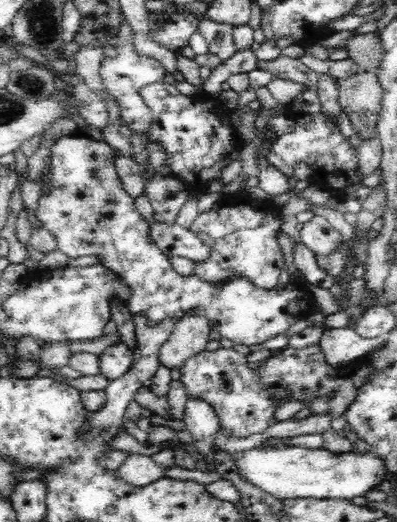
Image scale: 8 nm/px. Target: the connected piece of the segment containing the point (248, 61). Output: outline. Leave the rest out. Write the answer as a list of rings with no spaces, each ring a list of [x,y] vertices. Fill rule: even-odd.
[[[251,48],[242,49],[226,59],[221,65],[212,67],[210,76],[204,81],[203,90],[213,97],[222,92],[221,83],[229,81],[231,76],[249,73],[257,69],[258,59]]]

